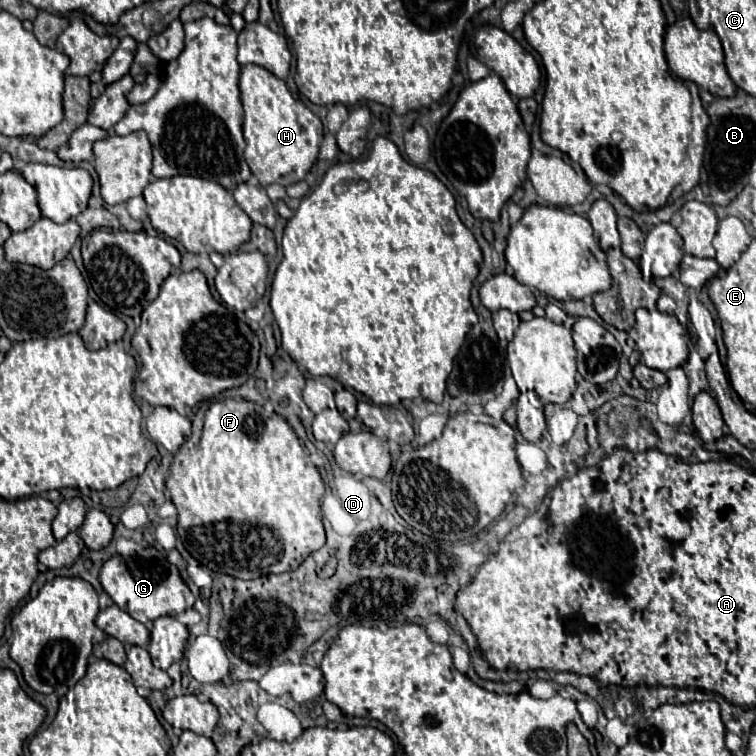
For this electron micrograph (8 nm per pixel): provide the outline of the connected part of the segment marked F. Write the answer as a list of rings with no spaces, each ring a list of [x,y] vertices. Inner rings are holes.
[[[221,399],[209,404],[209,411],[205,411],[205,425],[203,425],[201,433],[201,441],[194,443],[190,437],[180,447],[179,451],[174,455],[171,463],[171,477],[167,479],[167,491],[171,495],[171,501],[175,503],[177,511],[179,511],[179,523],[177,523],[177,531],[179,537],[185,545],[185,549],[205,567],[209,567],[211,571],[217,573],[225,573],[231,577],[239,577],[239,579],[257,579],[259,575],[269,575],[269,573],[285,573],[285,571],[295,571],[313,551],[321,549],[325,545],[325,531],[323,531],[323,523],[321,523],[321,497],[325,491],[321,473],[317,471],[317,467],[313,467],[309,463],[307,453],[303,451],[303,447],[299,445],[299,439],[295,435],[295,431],[289,427],[289,423],[277,415],[277,413],[267,413],[261,405],[251,403],[251,401],[235,401],[235,399]]]

